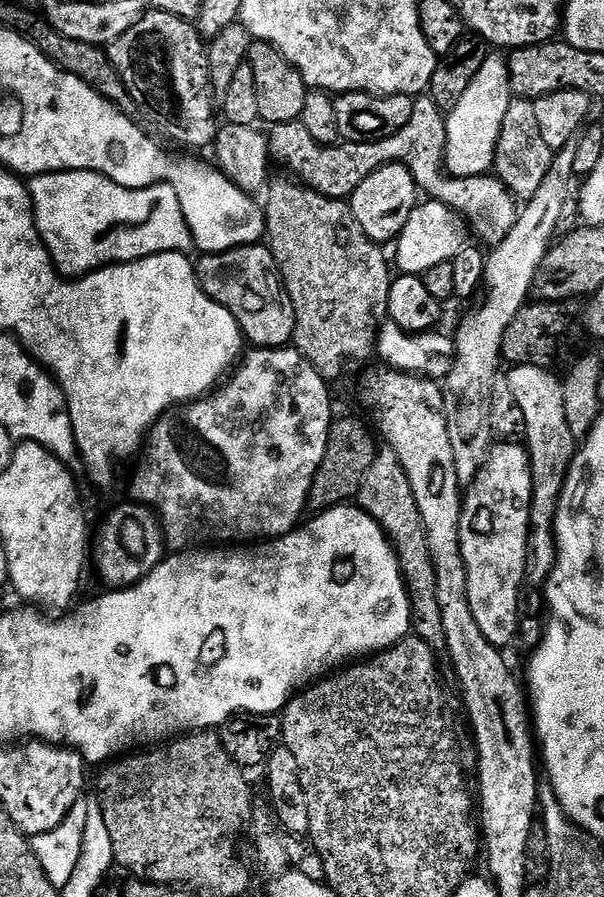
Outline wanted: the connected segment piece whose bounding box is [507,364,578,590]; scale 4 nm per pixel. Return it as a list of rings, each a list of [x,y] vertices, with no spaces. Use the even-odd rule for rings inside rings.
[[[518,364],[507,373],[514,397],[525,418],[526,447],[532,463],[532,534],[528,565],[524,571],[527,587],[543,589],[556,565],[556,511],[566,482],[568,467],[576,454],[578,441],[571,436],[563,406],[564,385],[561,377],[539,364]]]

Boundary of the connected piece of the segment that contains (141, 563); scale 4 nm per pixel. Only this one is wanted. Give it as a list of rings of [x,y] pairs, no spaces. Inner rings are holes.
[[[135,502],[120,504],[104,520],[100,537],[94,540],[94,560],[100,571],[100,580],[109,589],[128,588],[136,584],[154,566],[158,566],[166,555],[164,530],[160,527],[160,517],[151,508]]]

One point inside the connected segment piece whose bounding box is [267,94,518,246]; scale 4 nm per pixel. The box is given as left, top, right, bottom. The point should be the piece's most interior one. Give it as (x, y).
(335, 170)

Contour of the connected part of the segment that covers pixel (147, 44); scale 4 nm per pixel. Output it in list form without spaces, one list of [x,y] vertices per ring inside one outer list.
[[[148,10],[122,38],[107,45],[106,51],[137,109],[145,112],[170,139],[188,148],[209,147],[215,141],[218,108],[212,105],[208,50],[195,23]]]

